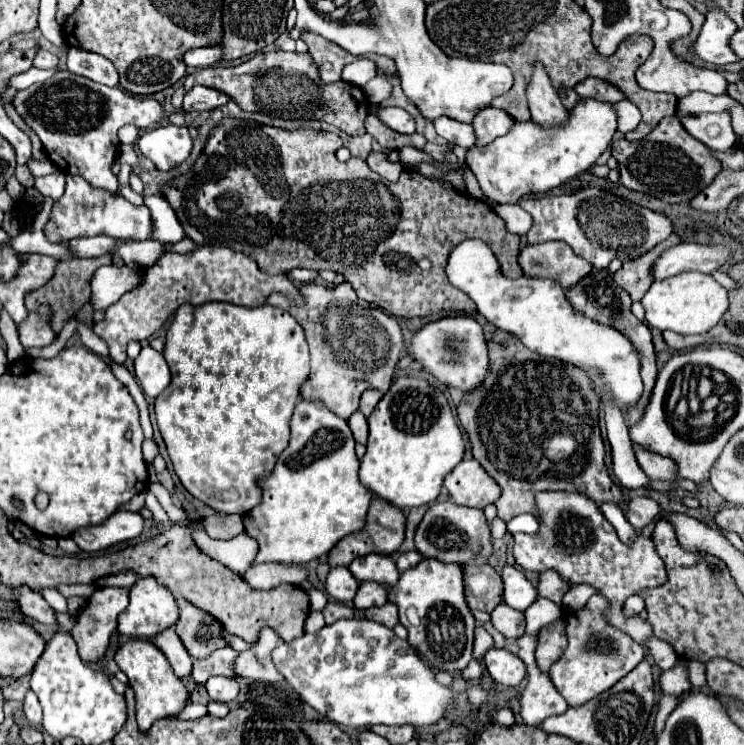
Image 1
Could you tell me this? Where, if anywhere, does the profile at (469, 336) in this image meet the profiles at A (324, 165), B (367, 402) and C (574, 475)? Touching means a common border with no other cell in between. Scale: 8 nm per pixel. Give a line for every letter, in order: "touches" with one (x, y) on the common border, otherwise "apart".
A: touches (464, 314)
B: apart
C: touches (486, 370)

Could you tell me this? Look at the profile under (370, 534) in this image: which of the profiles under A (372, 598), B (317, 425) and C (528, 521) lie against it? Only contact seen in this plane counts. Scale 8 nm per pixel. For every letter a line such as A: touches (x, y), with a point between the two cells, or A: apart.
A: apart
B: touches (353, 531)
C: apart

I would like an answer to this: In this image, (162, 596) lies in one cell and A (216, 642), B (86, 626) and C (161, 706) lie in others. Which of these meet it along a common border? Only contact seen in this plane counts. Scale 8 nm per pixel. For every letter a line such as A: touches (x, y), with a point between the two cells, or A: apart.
A: touches (178, 610)
B: touches (124, 608)
C: touches (141, 638)

